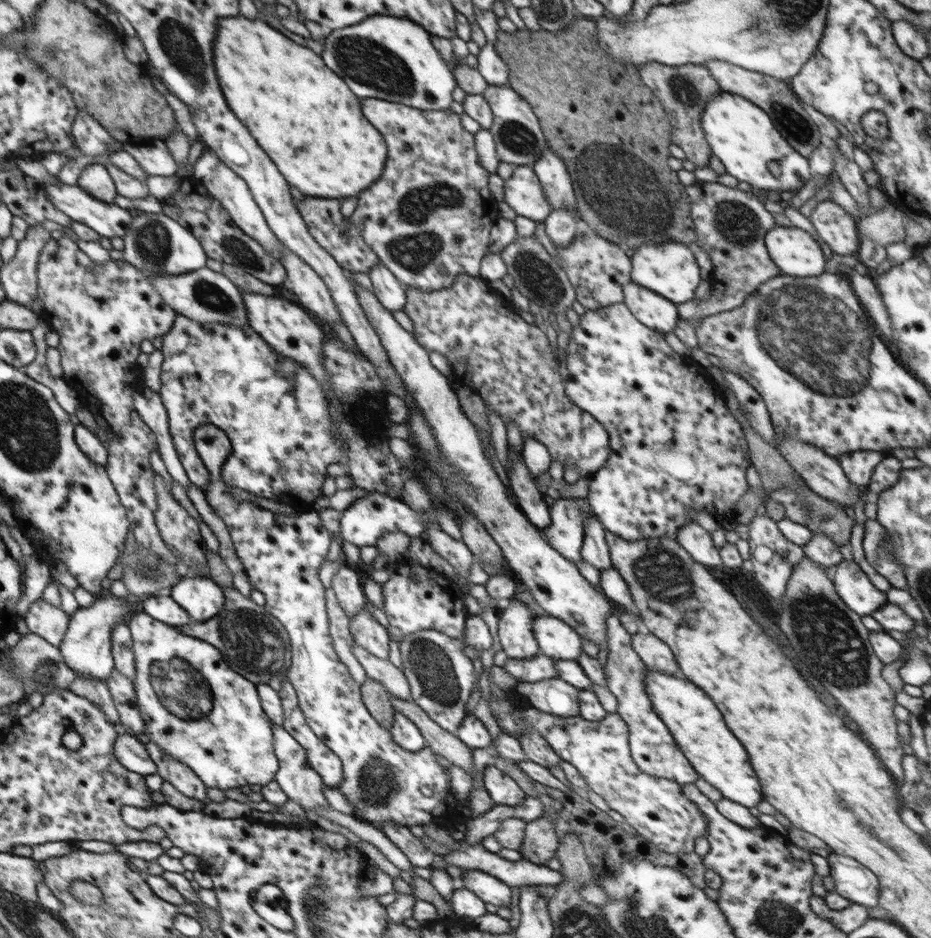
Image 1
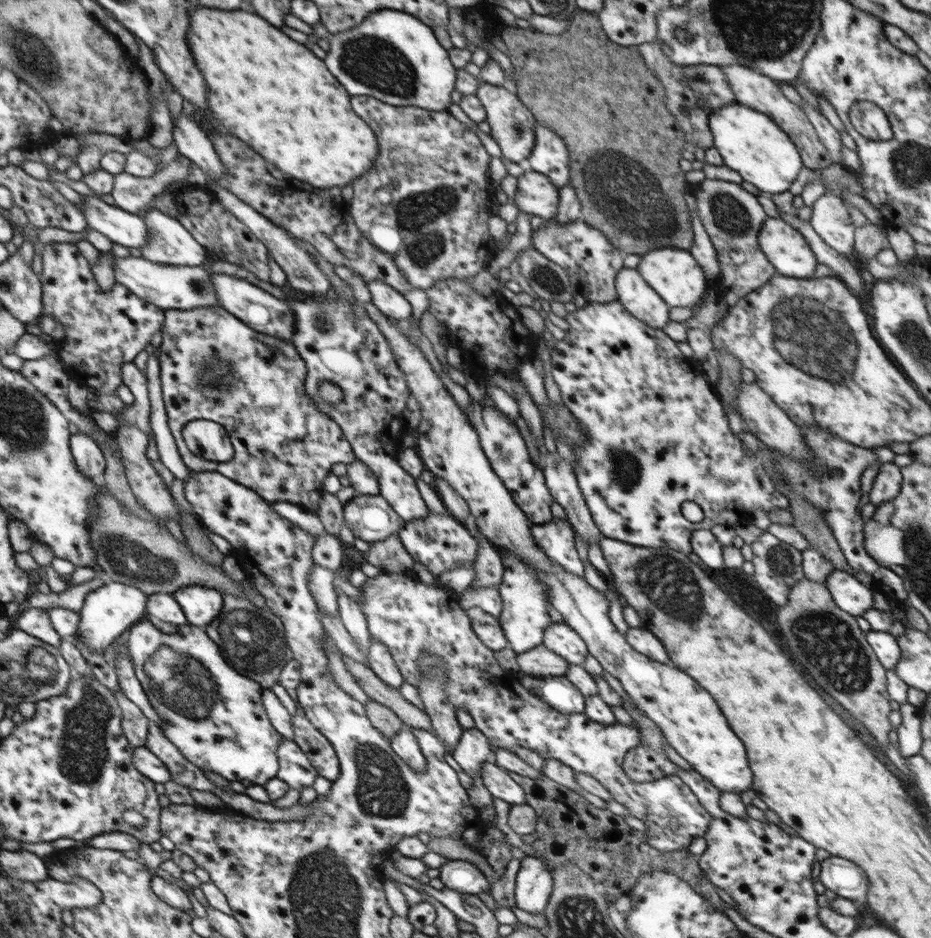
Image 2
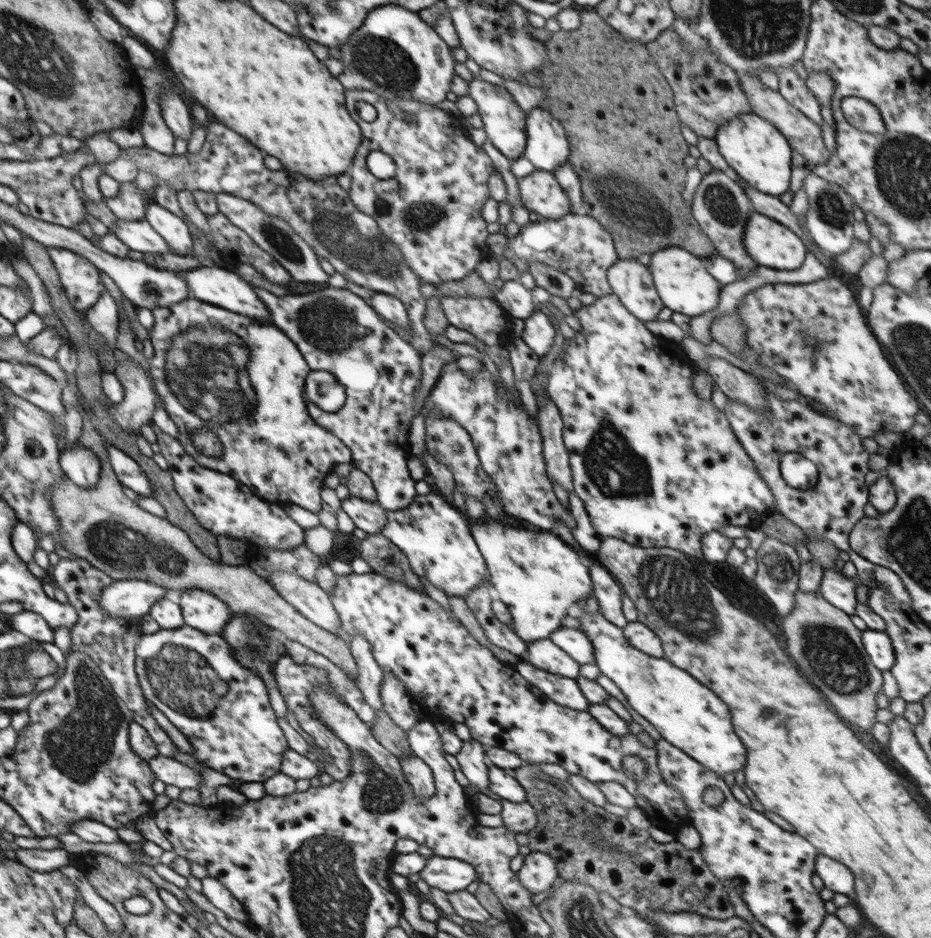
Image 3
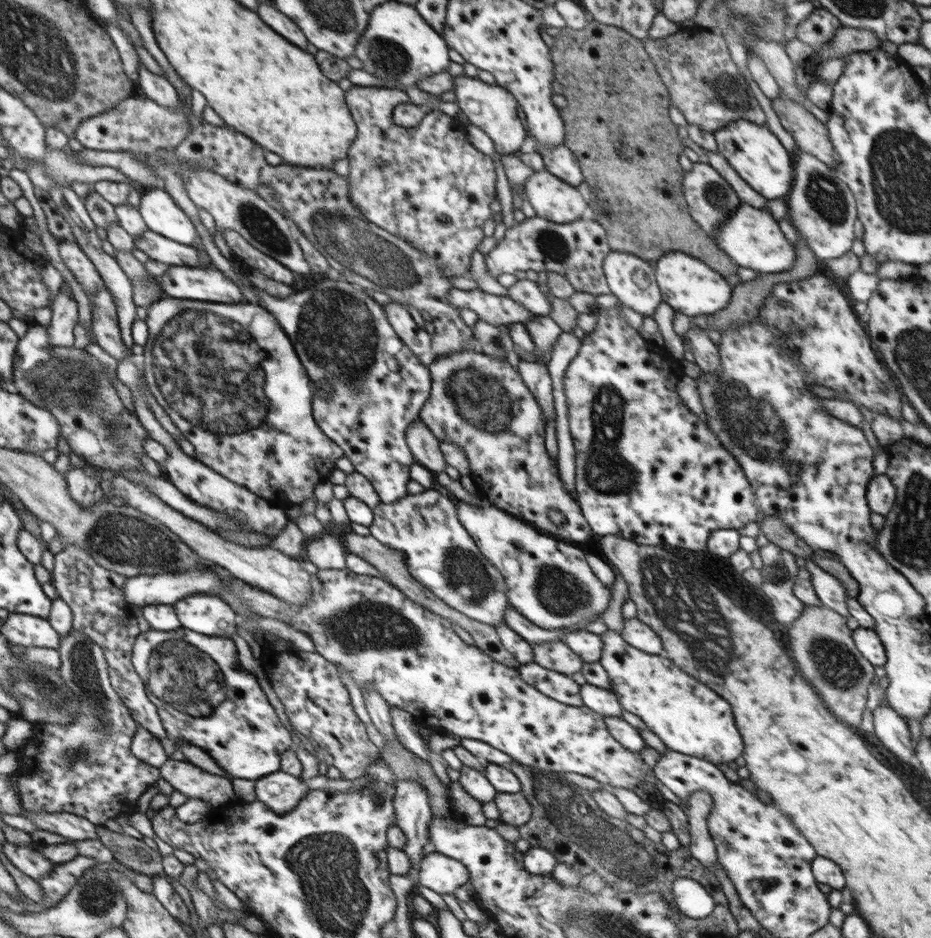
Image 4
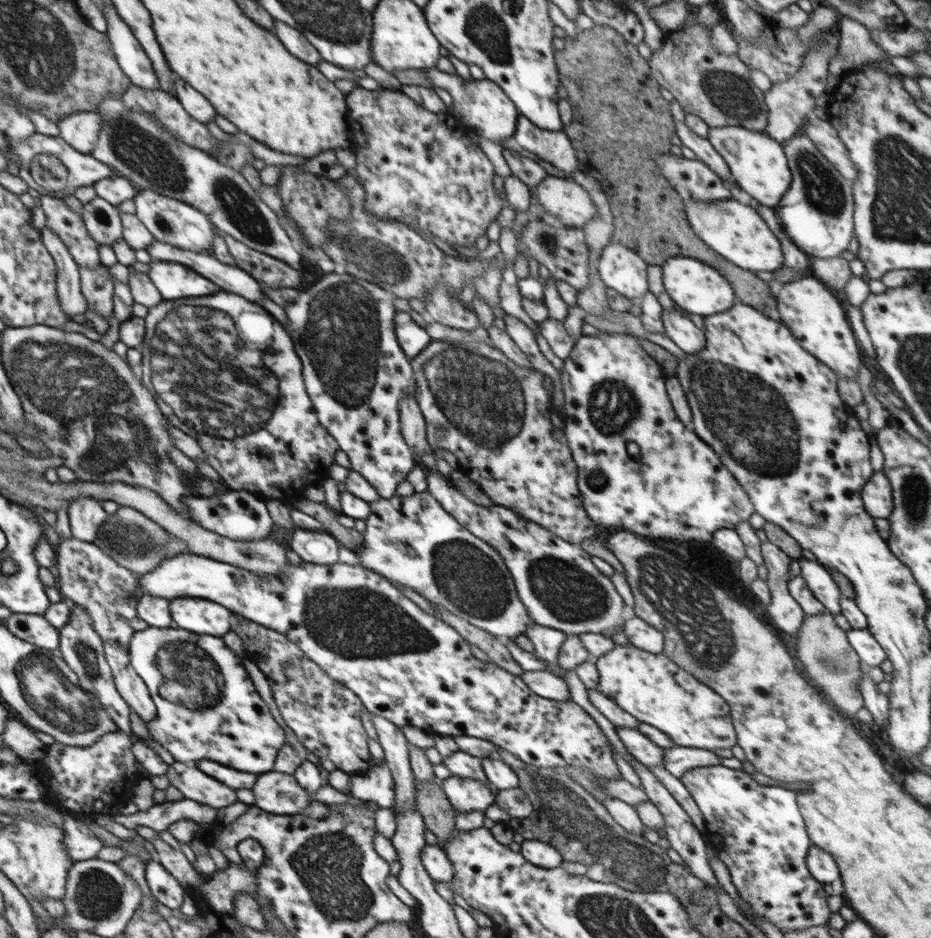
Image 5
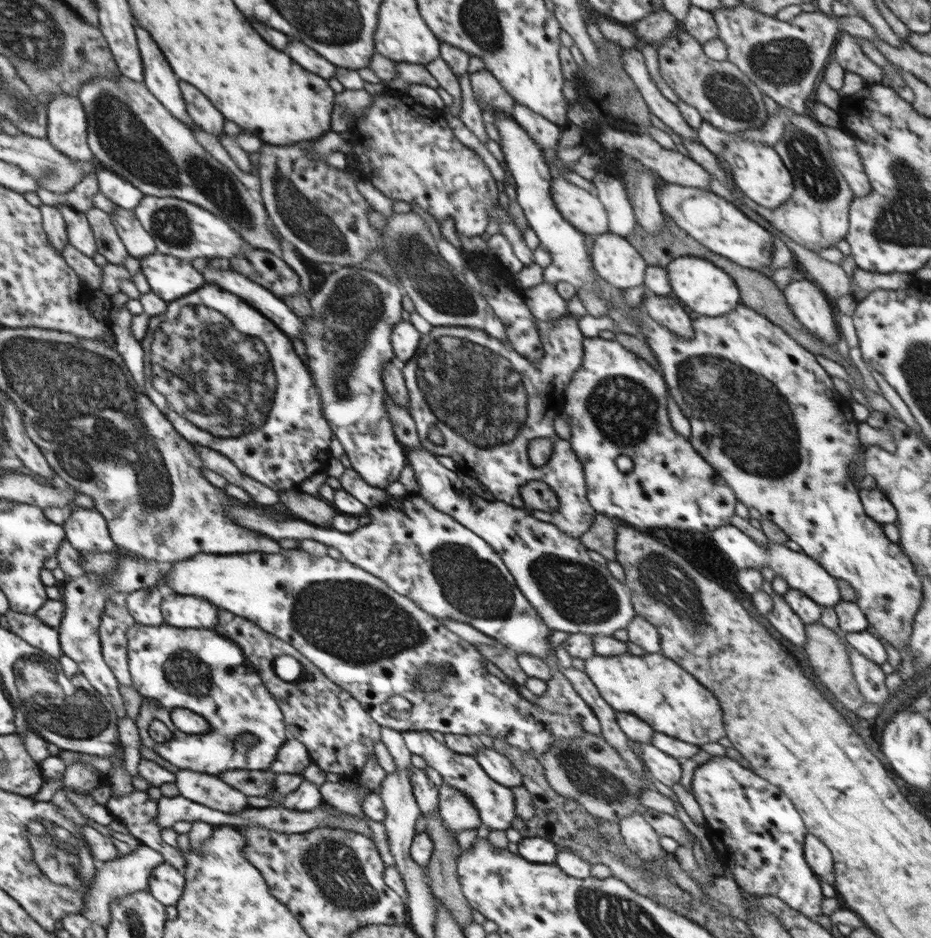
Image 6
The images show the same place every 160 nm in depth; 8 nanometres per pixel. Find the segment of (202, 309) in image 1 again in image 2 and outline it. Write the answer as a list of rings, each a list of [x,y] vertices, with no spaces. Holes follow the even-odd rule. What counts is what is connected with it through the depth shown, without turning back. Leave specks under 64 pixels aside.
[[[114,257],[113,267],[116,282],[122,283],[128,290],[164,309],[190,310],[192,308],[208,308],[218,306],[218,298],[214,294],[211,273],[203,267],[172,266],[150,262],[144,257]]]

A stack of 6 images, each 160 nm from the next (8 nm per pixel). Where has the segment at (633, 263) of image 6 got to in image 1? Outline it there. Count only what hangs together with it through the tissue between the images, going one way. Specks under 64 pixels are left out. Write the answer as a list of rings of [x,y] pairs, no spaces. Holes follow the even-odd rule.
[[[632,280],[624,285],[623,293],[623,303],[641,324],[664,334],[676,329],[680,320],[677,304]]]

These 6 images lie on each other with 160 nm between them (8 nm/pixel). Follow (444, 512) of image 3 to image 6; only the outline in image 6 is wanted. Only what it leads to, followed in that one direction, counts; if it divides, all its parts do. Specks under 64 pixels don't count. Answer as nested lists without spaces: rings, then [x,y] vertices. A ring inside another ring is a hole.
[[[412,494],[412,520],[396,506],[392,506],[388,501],[385,503],[386,506],[382,506],[382,508],[378,505],[370,507],[366,512],[370,517],[370,524],[359,527],[350,534],[343,534],[333,528],[318,527],[295,517],[292,517],[288,522],[278,522],[272,517],[260,516],[258,512],[254,512],[254,503],[252,503],[252,507],[250,503],[239,503],[232,505],[229,510],[230,518],[234,523],[274,541],[280,542],[284,538],[296,541],[312,539],[327,545],[327,547],[336,548],[347,562],[376,576],[391,590],[412,600],[424,612],[431,614],[438,620],[450,618],[450,620],[466,622],[482,634],[500,641],[504,648],[515,656],[524,653],[536,656],[543,661],[554,658],[554,655],[550,653],[549,646],[549,636],[552,630],[546,626],[543,618],[537,614],[534,607],[521,594],[510,574],[511,572],[503,564],[500,556],[484,540],[480,540],[474,532],[470,532],[452,516],[434,508],[419,494]]]

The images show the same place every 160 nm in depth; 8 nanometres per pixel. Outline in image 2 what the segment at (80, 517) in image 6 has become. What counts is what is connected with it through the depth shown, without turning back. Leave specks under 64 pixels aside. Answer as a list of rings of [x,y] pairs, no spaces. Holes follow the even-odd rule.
[[[86,433],[69,437],[70,450],[78,468],[90,478],[100,480],[105,471],[105,456],[95,440]]]

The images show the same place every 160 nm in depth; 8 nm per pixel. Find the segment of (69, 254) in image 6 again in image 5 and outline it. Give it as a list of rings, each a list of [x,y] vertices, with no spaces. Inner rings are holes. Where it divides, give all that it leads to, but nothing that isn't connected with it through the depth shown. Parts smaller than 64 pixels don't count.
[[[103,264],[96,269],[79,266],[79,273],[81,293],[86,297],[87,308],[109,321],[113,312],[114,283],[108,267]]]

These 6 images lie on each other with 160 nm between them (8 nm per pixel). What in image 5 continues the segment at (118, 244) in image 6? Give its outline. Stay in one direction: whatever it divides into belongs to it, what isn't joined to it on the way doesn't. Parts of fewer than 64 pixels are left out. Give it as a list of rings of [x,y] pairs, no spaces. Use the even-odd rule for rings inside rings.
[[[93,198],[83,205],[81,218],[85,222],[89,235],[99,244],[112,246],[123,236],[121,213],[118,207],[103,198]]]

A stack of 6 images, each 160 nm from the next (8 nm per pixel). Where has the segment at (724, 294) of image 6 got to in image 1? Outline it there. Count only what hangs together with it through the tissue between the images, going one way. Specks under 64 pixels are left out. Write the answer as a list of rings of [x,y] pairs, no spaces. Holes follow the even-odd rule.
[[[670,241],[661,245],[642,245],[635,249],[631,258],[631,280],[679,306],[694,300],[694,291],[700,284],[701,274],[693,247]]]

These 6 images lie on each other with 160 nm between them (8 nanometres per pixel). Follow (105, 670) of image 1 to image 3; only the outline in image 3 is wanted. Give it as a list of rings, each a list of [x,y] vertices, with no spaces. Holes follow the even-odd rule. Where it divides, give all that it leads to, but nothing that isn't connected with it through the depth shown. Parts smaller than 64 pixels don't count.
[[[118,580],[102,590],[99,604],[114,618],[138,621],[152,605],[166,598],[168,589],[144,580]]]

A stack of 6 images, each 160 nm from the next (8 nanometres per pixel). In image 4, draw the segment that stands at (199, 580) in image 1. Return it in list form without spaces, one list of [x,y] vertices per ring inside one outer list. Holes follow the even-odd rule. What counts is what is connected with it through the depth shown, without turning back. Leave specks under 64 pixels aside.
[[[208,594],[186,596],[173,606],[184,628],[206,636],[230,636],[236,630],[236,613],[220,598]]]

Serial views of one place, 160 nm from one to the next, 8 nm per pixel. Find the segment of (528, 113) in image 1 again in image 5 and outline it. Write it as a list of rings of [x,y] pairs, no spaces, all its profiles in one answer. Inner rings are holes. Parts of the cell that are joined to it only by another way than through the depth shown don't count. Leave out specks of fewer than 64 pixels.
[[[427,68],[423,70],[428,76],[432,87],[444,88],[452,96],[454,102],[454,113],[458,113],[458,118],[472,129],[479,136],[483,136],[488,140],[493,140],[498,144],[506,144],[512,139],[517,129],[518,112],[512,100],[506,96],[505,92],[490,80],[471,79],[464,80],[460,76],[448,76],[446,72],[442,72],[437,68]]]

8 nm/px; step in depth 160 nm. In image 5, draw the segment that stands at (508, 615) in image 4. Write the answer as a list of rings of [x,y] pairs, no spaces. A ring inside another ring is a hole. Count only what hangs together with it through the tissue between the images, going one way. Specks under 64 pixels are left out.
[[[534,622],[525,630],[525,635],[530,638],[535,646],[536,656],[544,660],[554,674],[561,675],[562,667],[558,665],[560,646],[567,639],[568,634],[555,628],[548,628]]]

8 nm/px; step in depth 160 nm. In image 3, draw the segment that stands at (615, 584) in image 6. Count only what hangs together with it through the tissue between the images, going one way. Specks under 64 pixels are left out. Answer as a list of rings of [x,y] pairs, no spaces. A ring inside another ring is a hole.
[[[484,517],[479,521],[469,520],[470,532],[486,562],[489,582],[498,592],[498,598],[507,605],[513,623],[511,628],[526,643],[549,638],[550,633],[562,627],[562,618],[568,608],[584,603],[594,594],[587,563],[580,558],[556,531],[544,531],[533,527],[506,528],[494,518]]]

